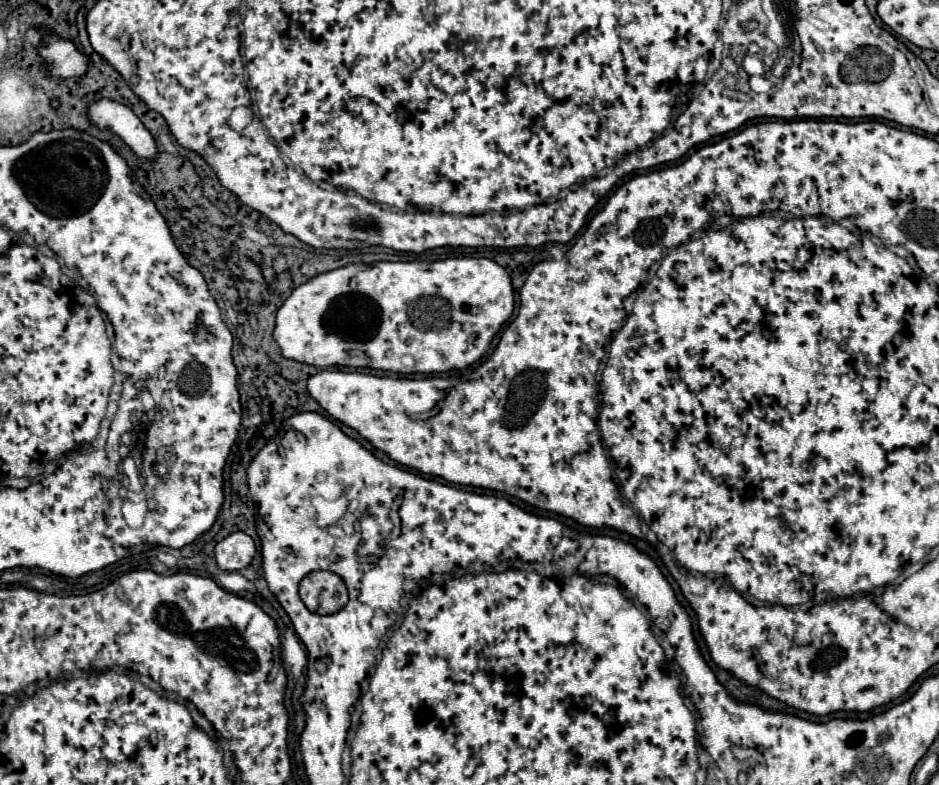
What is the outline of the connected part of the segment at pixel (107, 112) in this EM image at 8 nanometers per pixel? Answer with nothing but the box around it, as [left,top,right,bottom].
[90,99,158,159]

